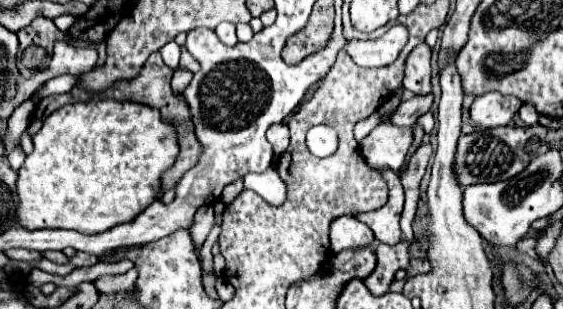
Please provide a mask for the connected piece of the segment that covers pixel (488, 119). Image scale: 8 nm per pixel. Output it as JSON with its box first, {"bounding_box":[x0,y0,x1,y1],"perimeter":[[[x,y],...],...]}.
{"bounding_box":[471,92,521,128],"perimeter":[[[487,92],[477,96],[471,104],[471,120],[477,126],[491,128],[491,126],[507,126],[513,116],[519,112],[521,100],[515,96],[503,96],[499,92]]]}

